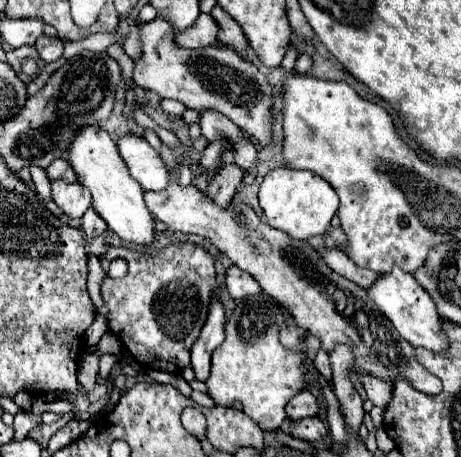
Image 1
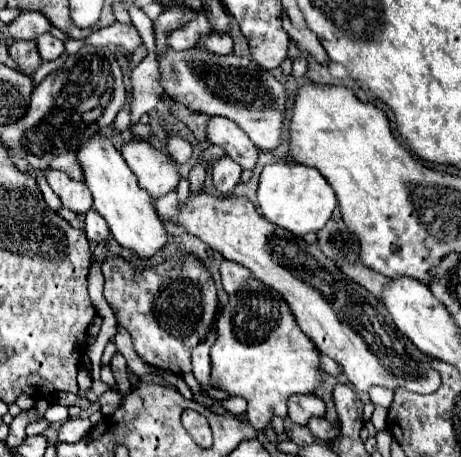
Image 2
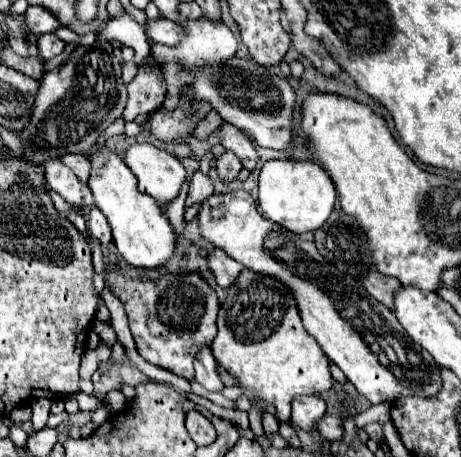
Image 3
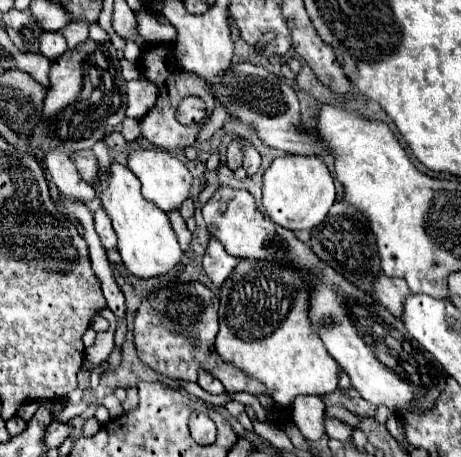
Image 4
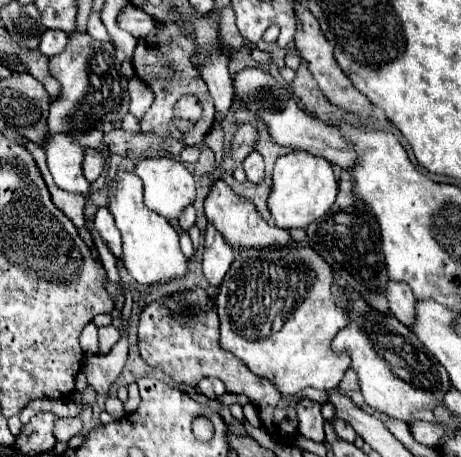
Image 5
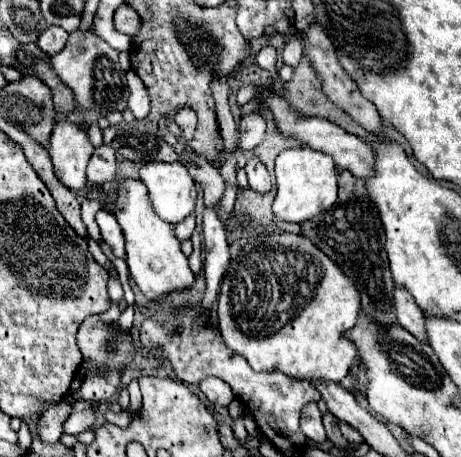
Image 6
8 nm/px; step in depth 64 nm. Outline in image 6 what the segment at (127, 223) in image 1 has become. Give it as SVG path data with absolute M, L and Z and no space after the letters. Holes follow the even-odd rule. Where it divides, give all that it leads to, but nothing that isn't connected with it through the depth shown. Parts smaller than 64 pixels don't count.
M124 180L118 188L116 220L126 236L126 262L130 276L150 302L164 300L170 292L190 288L194 284L194 274L188 266L188 258L180 250L180 242L174 236L174 226L164 222L152 208L148 198L148 188L140 180Z

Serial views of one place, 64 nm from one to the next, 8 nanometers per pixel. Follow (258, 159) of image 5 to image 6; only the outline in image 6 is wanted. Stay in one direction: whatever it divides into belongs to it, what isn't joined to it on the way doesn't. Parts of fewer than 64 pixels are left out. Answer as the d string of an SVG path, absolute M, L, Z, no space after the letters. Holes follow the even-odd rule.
M254 156L252 160L248 160L246 164L246 172L248 172L248 180L250 180L250 188L254 192L260 192L260 194L266 194L272 190L272 180L270 180L270 174L266 170L266 166Z

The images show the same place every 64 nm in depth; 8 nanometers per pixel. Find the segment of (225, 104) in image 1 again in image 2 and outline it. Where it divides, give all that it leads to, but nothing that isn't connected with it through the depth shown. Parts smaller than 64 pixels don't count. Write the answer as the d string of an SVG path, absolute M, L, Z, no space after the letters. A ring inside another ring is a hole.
M174 6L164 10L154 22L156 52L162 54L162 58L158 58L158 64L166 96L176 98L180 104L196 112L224 116L236 122L238 128L242 128L260 150L278 148L282 140L282 122L286 112L286 88L268 70L260 68L254 60L236 54L214 56L194 48L184 52L172 52L168 44L164 44L164 36L168 34L168 30L186 24L196 14L196 10L188 8L188 12L184 12L184 8Z

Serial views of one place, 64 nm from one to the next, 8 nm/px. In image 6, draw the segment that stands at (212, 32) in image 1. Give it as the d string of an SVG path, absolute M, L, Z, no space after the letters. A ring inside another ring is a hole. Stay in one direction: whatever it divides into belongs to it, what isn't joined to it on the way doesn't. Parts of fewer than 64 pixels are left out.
M122 4L116 12L114 12L114 28L122 34L134 36L140 28L140 20L136 18L136 12L132 8L128 8L128 4Z

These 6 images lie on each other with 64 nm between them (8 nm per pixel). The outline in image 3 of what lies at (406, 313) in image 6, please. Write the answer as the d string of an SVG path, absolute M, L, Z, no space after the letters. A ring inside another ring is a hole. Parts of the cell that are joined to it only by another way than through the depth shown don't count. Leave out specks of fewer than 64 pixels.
M372 270L372 272L368 272L368 274L362 278L362 284L364 284L364 288L372 294L372 298L376 298L378 302L382 302L382 304L388 306L390 310L394 310L392 298L394 298L394 294L402 288L400 280L388 278L388 276L380 274L378 270Z

